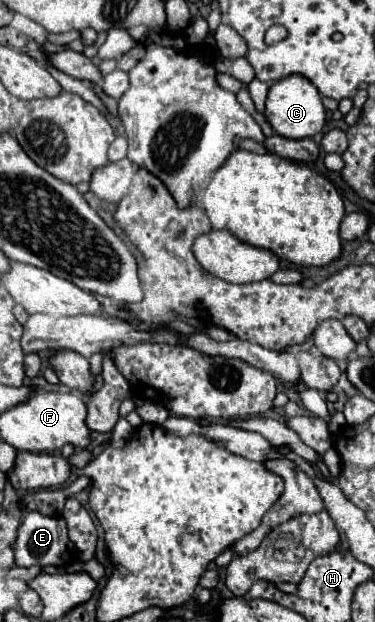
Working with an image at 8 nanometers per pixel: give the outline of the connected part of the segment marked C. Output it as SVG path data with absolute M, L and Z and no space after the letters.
M289 75L289 77L271 85L267 103L265 103L265 117L271 123L273 131L287 139L313 137L325 125L325 109L321 103L321 95L319 95L317 87L301 75Z

